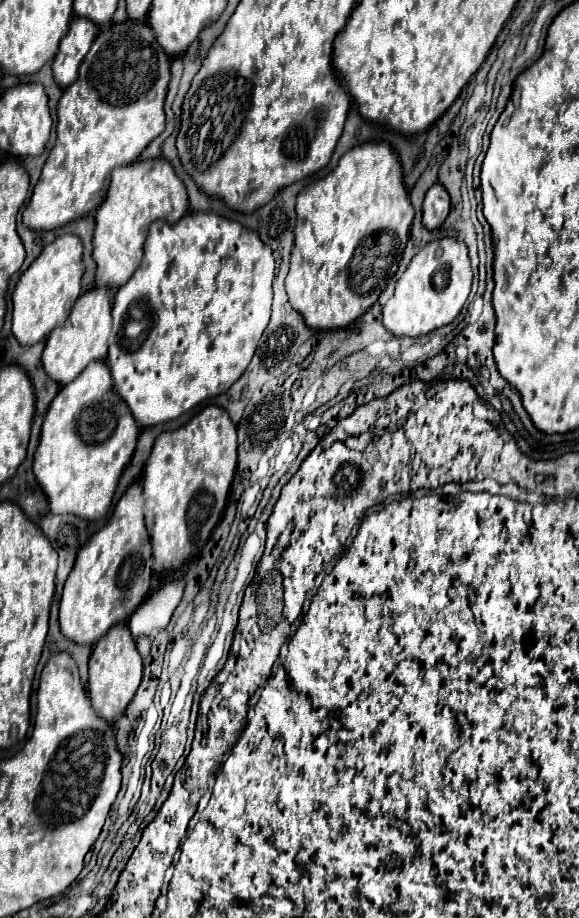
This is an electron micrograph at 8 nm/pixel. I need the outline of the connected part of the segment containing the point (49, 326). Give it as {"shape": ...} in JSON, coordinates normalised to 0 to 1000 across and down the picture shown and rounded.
{"shape":[[[107,256],[86,267],[73,271],[73,276],[55,284],[55,289],[35,300],[28,317],[21,321],[24,328],[24,350],[21,363],[41,376],[55,376],[76,371],[86,361],[111,352],[124,330],[138,321],[138,308],[145,300],[145,284],[142,284],[142,263],[131,256]]]}

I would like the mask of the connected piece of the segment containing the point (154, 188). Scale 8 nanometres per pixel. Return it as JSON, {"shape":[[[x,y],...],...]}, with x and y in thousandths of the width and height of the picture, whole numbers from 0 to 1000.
{"shape":[[[252,173],[193,186],[193,197],[180,221],[166,232],[162,249],[162,284],[169,289],[166,310],[207,313],[214,310],[245,284],[256,247],[269,239],[304,243],[325,232],[325,212],[318,199],[301,188],[294,175]]]}

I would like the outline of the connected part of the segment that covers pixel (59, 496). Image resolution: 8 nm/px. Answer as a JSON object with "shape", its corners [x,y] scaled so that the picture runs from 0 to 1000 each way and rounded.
{"shape":[[[159,393],[124,417],[111,419],[76,452],[69,487],[59,496],[59,517],[83,539],[90,557],[176,565],[204,520],[231,493],[238,469],[221,441],[193,422],[183,393]]]}

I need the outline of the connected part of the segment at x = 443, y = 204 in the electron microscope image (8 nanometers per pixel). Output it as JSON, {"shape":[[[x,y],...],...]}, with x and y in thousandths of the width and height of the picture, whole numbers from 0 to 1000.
{"shape":[[[753,199],[739,206],[736,215],[732,215],[732,236],[729,243],[736,249],[753,249],[767,243],[767,239],[777,232],[777,212],[770,210],[770,206]]]}

